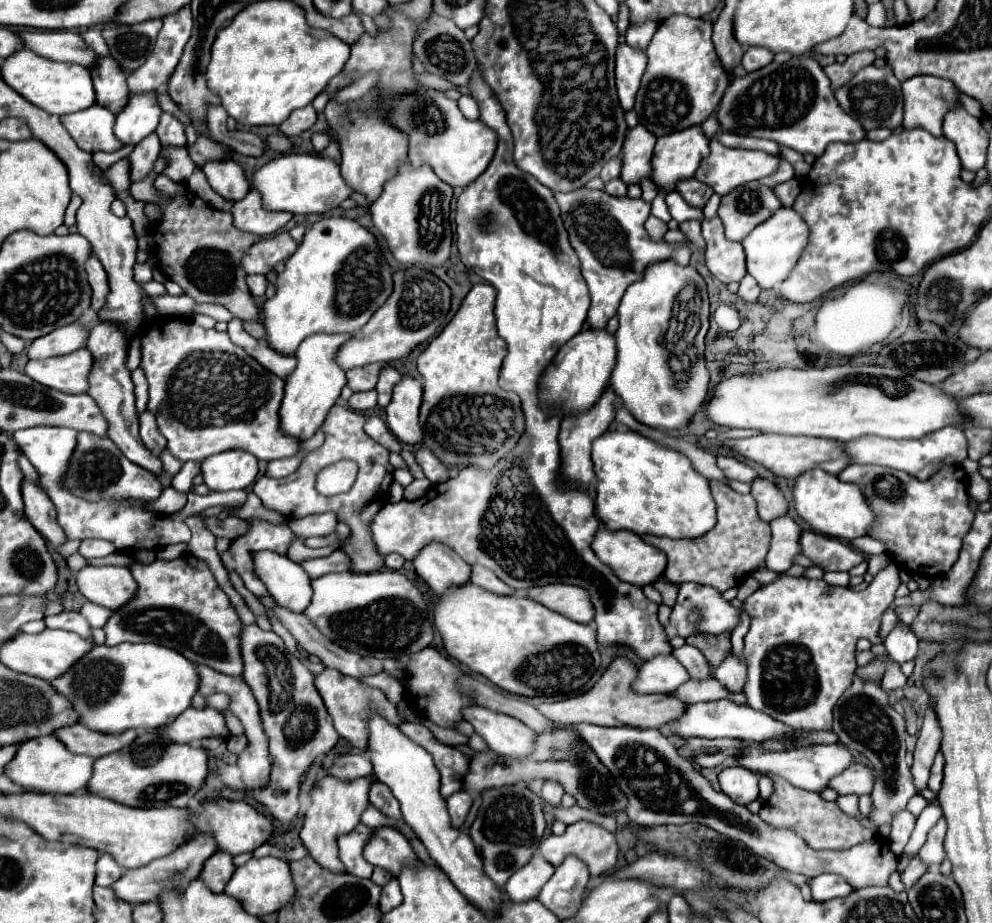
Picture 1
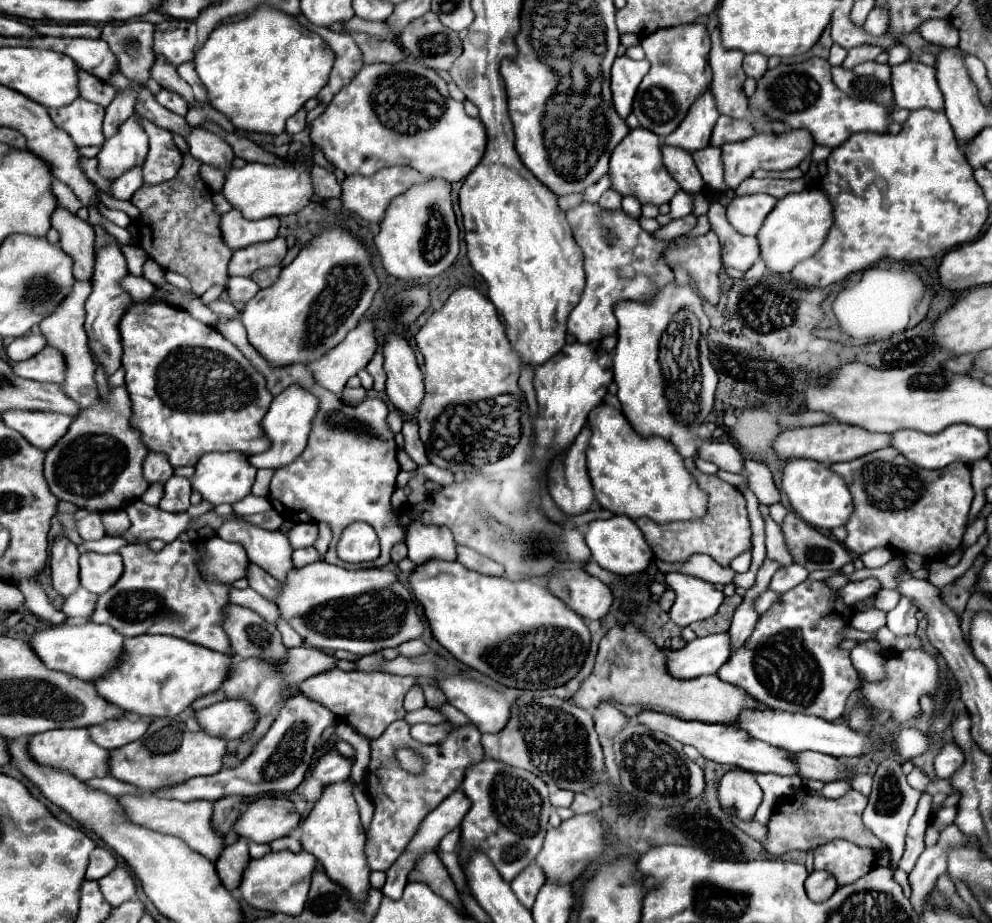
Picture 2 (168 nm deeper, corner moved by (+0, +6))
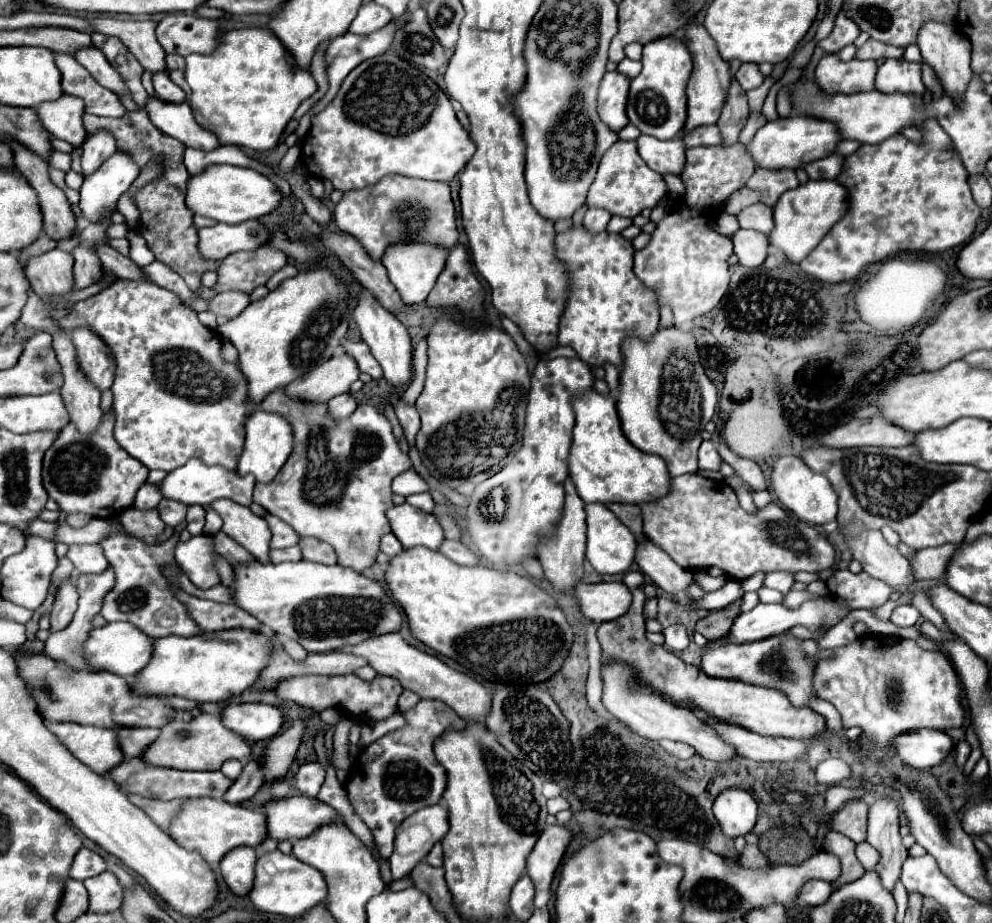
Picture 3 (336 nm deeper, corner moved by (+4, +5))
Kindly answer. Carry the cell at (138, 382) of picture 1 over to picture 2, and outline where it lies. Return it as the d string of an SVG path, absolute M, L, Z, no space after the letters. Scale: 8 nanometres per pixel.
M126 386L114 388L108 396L108 400L98 402L96 406L80 412L74 422L70 424L68 432L46 452L46 462L44 462L44 476L50 486L50 492L58 500L66 500L76 504L78 508L84 510L94 510L94 512L110 512L106 508L126 508L130 500L140 498L146 490L148 484L144 484L142 476L142 462L146 458L148 450L144 448L140 440L140 432L130 428L130 400L128 400L128 390Z

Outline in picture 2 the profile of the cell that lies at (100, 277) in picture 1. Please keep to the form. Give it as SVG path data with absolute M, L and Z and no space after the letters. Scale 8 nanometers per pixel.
M56 206L50 222L52 228L56 228L60 234L60 248L74 260L74 276L78 280L90 280L96 258L92 244L96 238L94 228L64 206Z

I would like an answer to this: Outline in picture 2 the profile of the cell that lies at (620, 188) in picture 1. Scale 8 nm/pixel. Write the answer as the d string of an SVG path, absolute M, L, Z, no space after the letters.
M606 190L602 196L600 196L600 208L604 210L620 210L620 202L622 202L622 196L618 192L612 192L612 190Z

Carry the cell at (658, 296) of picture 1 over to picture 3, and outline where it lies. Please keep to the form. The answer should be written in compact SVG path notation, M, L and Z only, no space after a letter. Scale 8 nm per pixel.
M660 327L648 341L626 337L620 353L620 393L616 409L628 441L644 453L660 455L672 477L698 471L696 451L702 443L700 433L716 411L718 391L700 365L692 331Z

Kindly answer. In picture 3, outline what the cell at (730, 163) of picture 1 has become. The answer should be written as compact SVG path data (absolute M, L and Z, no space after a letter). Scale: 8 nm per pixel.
M792 115L786 119L768 121L746 145L746 151L754 159L754 163L764 169L800 169L808 161L832 155L838 141L840 141L838 129L832 123L812 119L806 115Z

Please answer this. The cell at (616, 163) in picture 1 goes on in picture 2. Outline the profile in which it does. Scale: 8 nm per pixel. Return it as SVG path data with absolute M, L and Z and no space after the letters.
M608 174L602 176L594 186L590 186L586 192L584 192L584 202L590 202L590 204L596 204L598 198L602 196L602 192L608 190Z

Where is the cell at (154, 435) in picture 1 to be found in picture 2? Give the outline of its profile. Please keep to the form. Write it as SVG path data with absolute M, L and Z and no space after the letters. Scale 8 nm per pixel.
M148 452L146 462L144 462L144 478L148 484L166 484L166 480L172 476L172 466L168 464L164 454Z

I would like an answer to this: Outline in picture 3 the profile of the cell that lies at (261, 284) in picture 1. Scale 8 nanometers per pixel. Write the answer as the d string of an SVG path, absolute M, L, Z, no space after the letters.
M224 291L208 301L210 311L224 317L236 317L250 303L250 295L242 291Z

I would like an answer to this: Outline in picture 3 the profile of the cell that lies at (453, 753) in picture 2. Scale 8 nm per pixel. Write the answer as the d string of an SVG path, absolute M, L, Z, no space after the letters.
M420 699L420 703L404 713L404 717L408 723L402 729L390 731L364 747L354 761L354 773L346 781L348 799L372 831L376 847L384 859L390 859L392 855L398 825L418 809L436 805L442 799L448 777L434 757L434 743L450 729L466 729L466 723L456 717L448 705L436 699Z

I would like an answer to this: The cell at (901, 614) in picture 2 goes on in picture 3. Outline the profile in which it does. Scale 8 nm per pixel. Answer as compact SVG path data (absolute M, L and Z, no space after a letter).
M898 605L898 607L892 611L890 621L892 621L896 627L912 627L912 625L918 623L918 617L920 617L920 613L918 613L912 605Z

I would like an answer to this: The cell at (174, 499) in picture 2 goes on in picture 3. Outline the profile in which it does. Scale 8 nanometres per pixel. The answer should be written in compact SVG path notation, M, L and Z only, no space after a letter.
M162 499L158 505L158 511L160 511L160 519L172 529L186 517L186 505L172 499Z

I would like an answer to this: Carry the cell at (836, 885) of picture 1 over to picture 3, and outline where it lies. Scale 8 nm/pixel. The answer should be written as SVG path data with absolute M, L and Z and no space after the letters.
M808 881L804 887L802 887L802 893L800 893L800 903L802 905L808 905L808 907L816 907L816 905L822 905L832 893L832 887L828 881Z

